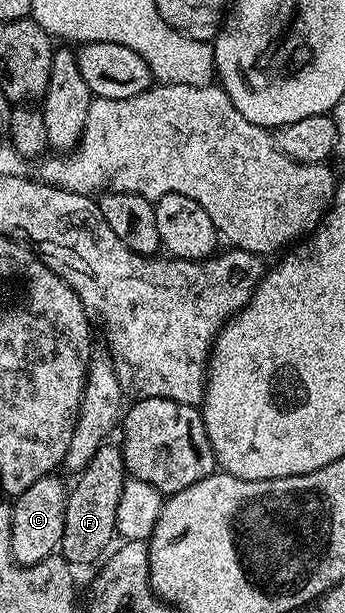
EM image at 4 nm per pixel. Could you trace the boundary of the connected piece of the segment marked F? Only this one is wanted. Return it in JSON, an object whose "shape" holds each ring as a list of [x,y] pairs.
{"shape":[[[108,443],[102,445],[97,455],[89,459],[82,473],[74,478],[75,485],[73,481],[67,495],[61,546],[61,555],[71,566],[91,564],[94,566],[112,548],[111,540],[117,537],[115,520],[118,501],[121,499],[124,482],[128,477],[129,474],[123,462],[122,448],[118,444]]]}

